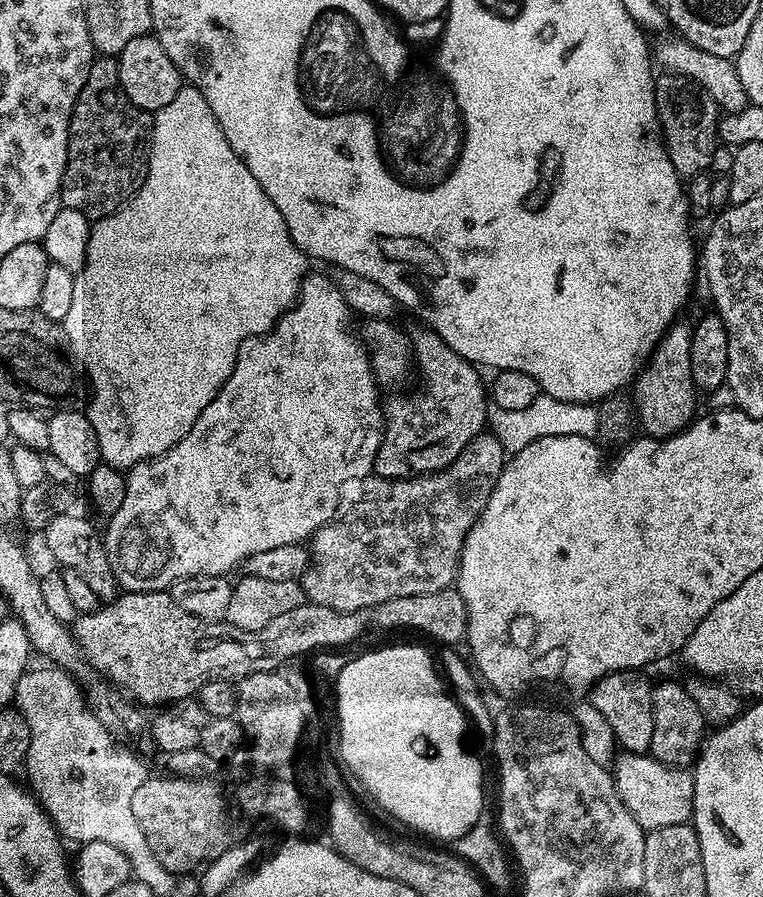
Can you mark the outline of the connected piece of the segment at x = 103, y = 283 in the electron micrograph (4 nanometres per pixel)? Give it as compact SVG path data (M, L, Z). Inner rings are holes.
M181 86L178 94L174 94L174 99L162 106L162 110L158 110L151 121L148 173L142 186L118 211L92 224L86 246L86 262L84 268L75 273L74 299L70 305L70 314L66 314L62 322L71 355L78 364L80 359L79 367L84 367L92 379L86 415L90 426L94 426L94 434L98 434L101 461L127 470L138 462L161 456L163 452L173 448L188 433L190 426L198 422L198 414L202 414L202 410L210 406L218 390L222 390L226 378L230 378L242 342L246 342L246 338L251 336L271 332L280 317L296 303L300 285L304 283L304 277L309 271L308 264L310 265L309 257L298 250L298 246L290 238L286 222L282 214L278 214L278 206L270 202L266 190L258 186L258 178L254 178L254 174L246 170L244 160L238 158L230 142L226 142L226 134L222 134L222 126L218 118L214 118L214 110L210 110L206 98L202 98L195 86Z

